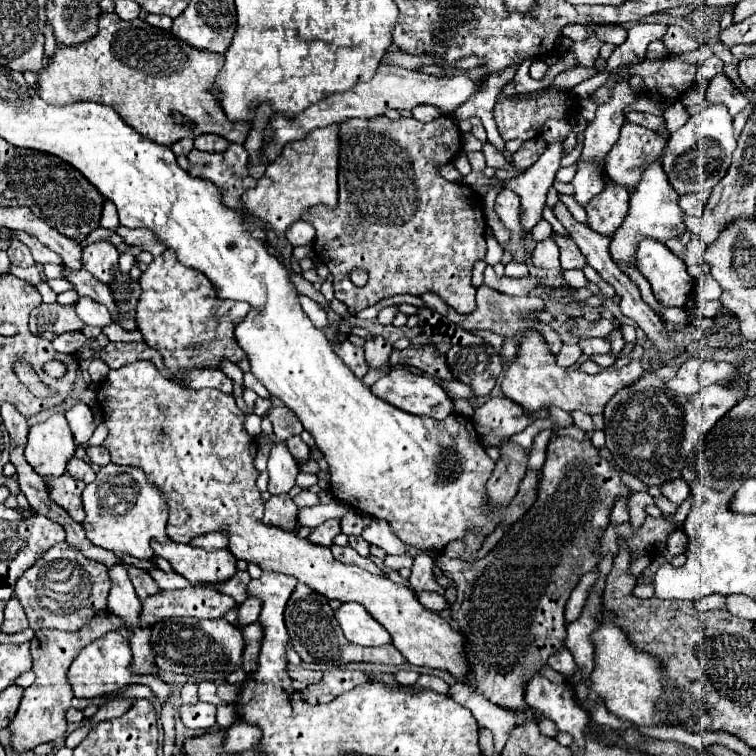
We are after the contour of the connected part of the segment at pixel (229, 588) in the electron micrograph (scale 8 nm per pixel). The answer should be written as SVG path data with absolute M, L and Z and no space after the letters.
M236 572L236 576L232 576L230 580L226 580L226 582L222 582L222 584L212 584L212 586L218 588L220 592L232 596L234 600L238 600L238 604L242 604L242 602L248 598L246 588L248 588L250 580L252 580L252 578L250 578L248 572Z

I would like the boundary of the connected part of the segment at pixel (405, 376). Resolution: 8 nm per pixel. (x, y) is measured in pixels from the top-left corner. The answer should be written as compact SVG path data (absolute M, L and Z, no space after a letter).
M402 368L402 370L390 370L386 376L382 376L374 386L372 386L372 392L386 400L388 404L404 410L404 412L410 412L410 414L416 414L416 416L430 416L434 420L444 420L448 414L454 412L454 402L450 400L450 396L446 394L446 390L436 382L432 380L430 376L418 376L418 374L412 374L410 370Z

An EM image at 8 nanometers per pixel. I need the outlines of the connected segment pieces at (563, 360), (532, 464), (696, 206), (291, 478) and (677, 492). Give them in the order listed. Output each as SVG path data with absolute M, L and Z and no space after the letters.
M566 344L556 356L556 364L562 368L568 368L568 366L574 366L580 356L582 356L582 350L578 348L578 344Z
M542 430L538 432L538 436L534 438L534 444L530 448L530 460L528 460L528 468L542 468L544 460L546 460L546 444L552 436L552 430Z
M694 192L694 196L680 196L680 208L686 214L700 218L704 214L708 198L710 198L710 192Z
M274 444L268 460L268 476L270 476L268 482L270 494L284 494L290 492L290 488L294 486L298 476L298 464L284 444Z
M682 478L668 480L668 482L660 484L660 490L674 504L682 504L688 498L688 494L690 494L690 490L688 490L688 486L686 486L686 482Z

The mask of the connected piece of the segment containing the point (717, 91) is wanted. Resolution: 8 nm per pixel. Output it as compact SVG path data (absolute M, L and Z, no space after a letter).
M724 72L716 74L710 80L706 91L706 100L709 104L726 104L732 116L736 116L750 104L748 98L732 84L732 80Z

